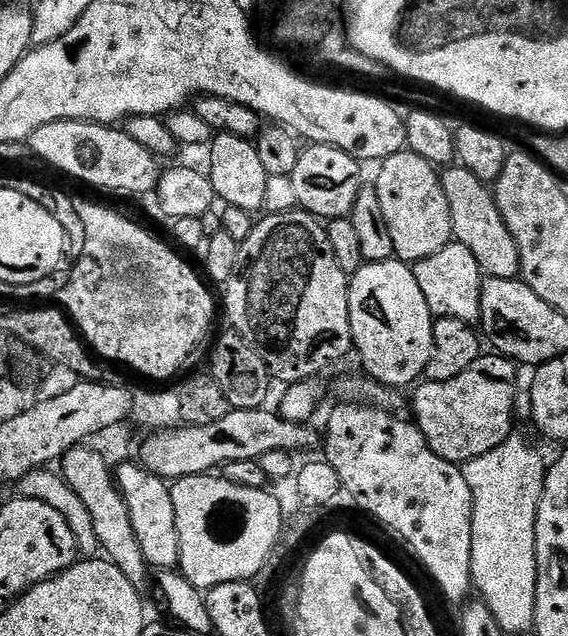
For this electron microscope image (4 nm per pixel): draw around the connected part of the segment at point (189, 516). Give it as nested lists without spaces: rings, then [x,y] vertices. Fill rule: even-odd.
[[[213,473],[179,478],[170,486],[172,508],[176,508],[176,532],[180,536],[180,573],[197,590],[205,592],[220,584],[245,582],[264,568],[269,554],[280,540],[284,519],[281,504],[270,493],[269,489],[257,490],[232,484],[225,476]]]

